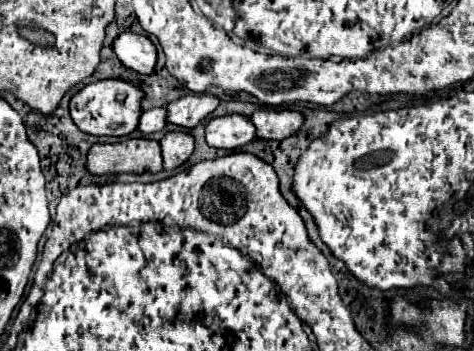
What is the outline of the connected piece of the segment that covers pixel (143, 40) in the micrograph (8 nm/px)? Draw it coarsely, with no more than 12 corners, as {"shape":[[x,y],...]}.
{"shape":[[121,32],[113,52],[123,66],[151,74],[155,46],[147,36]]}

